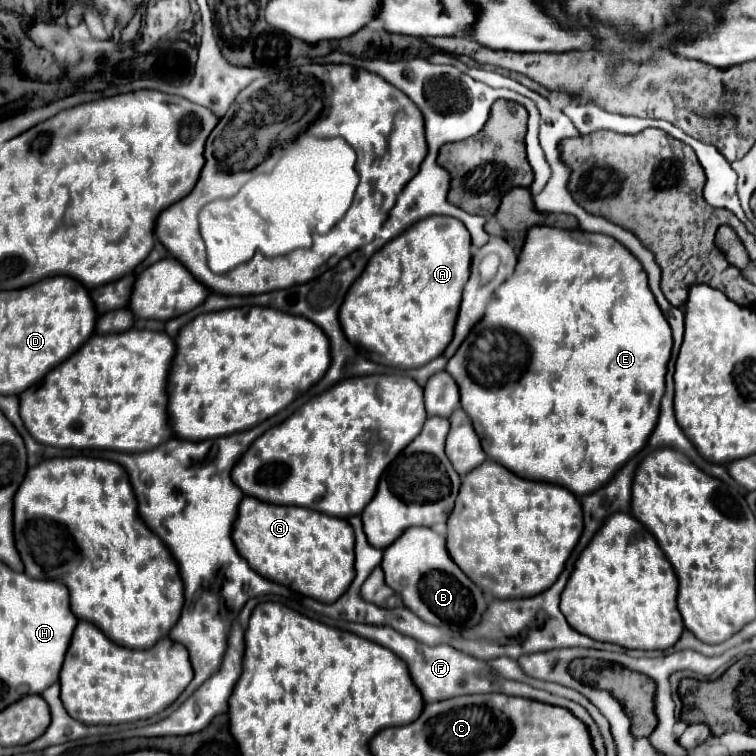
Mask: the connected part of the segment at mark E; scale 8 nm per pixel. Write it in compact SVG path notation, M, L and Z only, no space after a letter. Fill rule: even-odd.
M534 226L526 234L526 242L518 254L514 272L494 290L484 318L472 328L468 338L448 360L446 370L458 384L460 406L472 420L480 444L484 446L484 452L490 460L496 460L520 478L558 484L566 490L572 490L572 494L576 496L586 496L600 490L600 486L606 486L610 478L622 468L622 464L626 464L634 454L638 454L650 438L660 412L660 400L664 394L664 374L670 350L672 330L668 330L668 322L648 288L648 276L632 252L628 252L612 236L552 226Z

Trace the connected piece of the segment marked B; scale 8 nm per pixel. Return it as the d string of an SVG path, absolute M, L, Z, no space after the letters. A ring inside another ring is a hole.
M430 528L404 530L404 534L384 550L380 566L388 586L402 596L406 608L428 624L452 626L452 630L470 628L480 622L480 616L488 606L482 590L448 556L444 536Z

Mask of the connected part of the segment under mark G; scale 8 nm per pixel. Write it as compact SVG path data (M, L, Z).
M244 496L238 506L232 540L254 572L326 604L336 602L354 578L354 532L344 518Z

